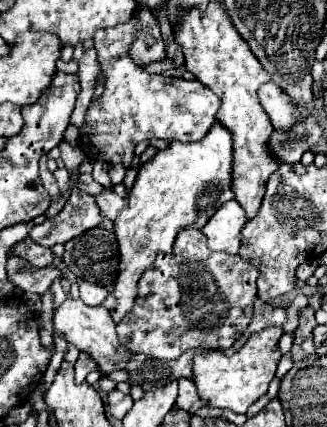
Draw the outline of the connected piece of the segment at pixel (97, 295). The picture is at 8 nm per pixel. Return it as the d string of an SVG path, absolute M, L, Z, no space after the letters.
M83 281L79 285L79 291L81 291L81 301L89 307L101 305L105 301L105 297L109 295L109 291L101 289L101 285L93 285L93 283L87 283L87 281Z

